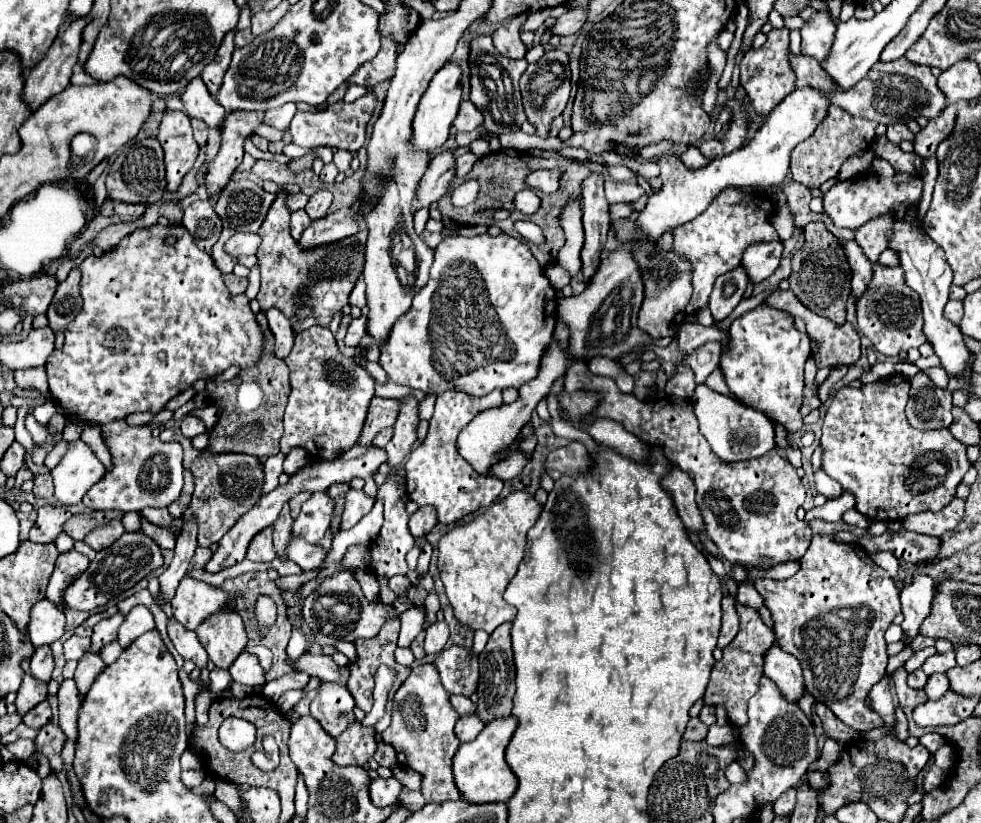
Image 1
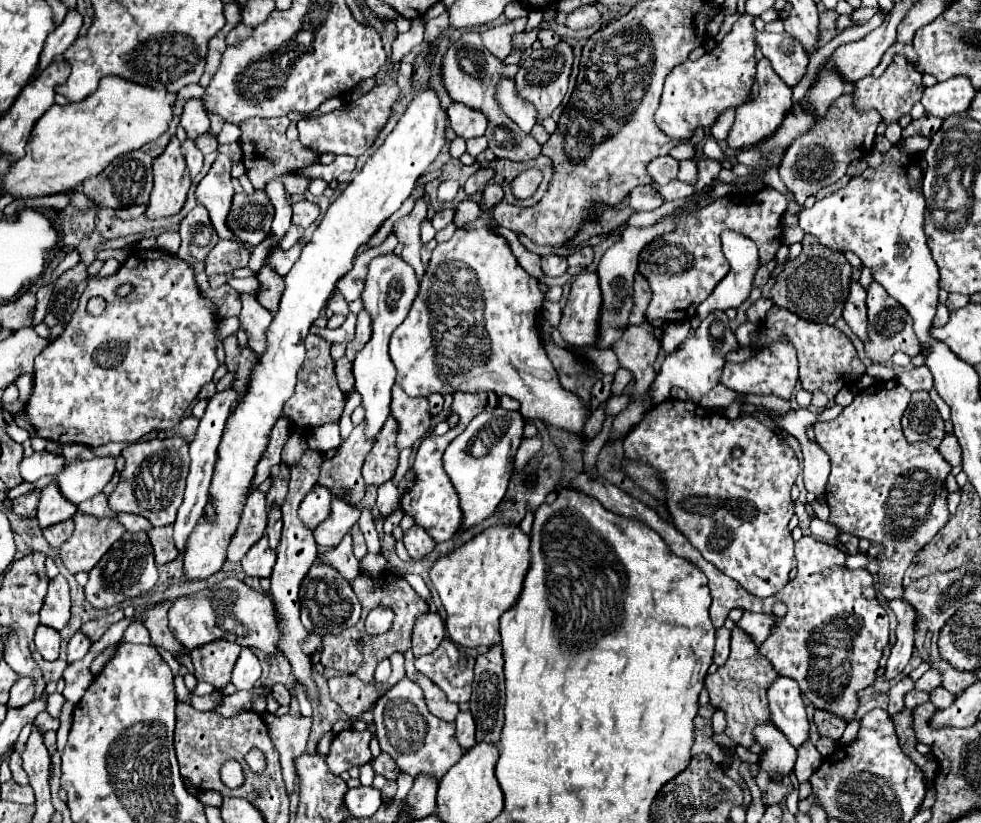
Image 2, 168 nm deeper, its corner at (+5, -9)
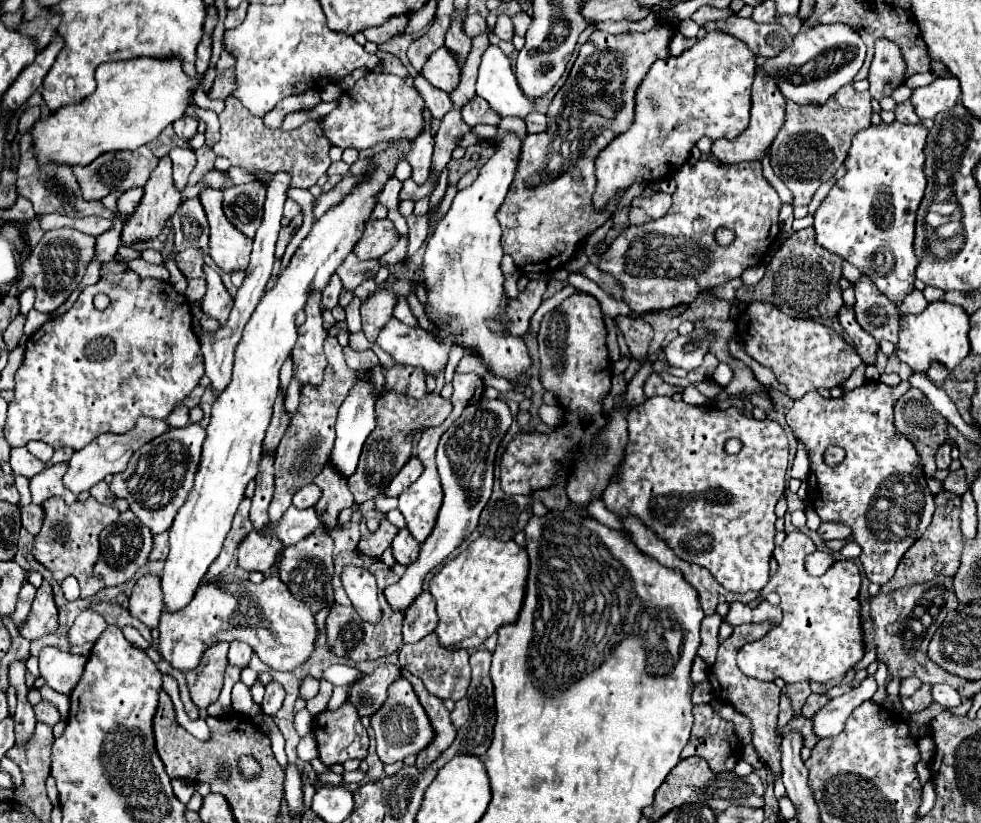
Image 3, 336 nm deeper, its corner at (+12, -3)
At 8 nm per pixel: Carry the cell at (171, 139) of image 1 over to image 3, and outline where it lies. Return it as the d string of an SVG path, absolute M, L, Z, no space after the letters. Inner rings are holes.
M162 157L158 167L152 171L148 183L144 185L144 197L140 201L140 205L136 207L136 211L132 213L132 217L124 223L124 231L122 231L122 243L134 243L134 241L146 241L156 237L162 227L166 225L166 221L174 215L174 211L180 207L182 199L180 199L180 191L174 187L174 179L172 179L172 161L170 157Z

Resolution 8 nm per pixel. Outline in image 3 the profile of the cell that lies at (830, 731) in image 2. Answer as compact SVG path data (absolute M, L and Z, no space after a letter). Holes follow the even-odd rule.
M812 693L808 699L806 699L806 703L804 703L804 707L802 707L802 715L804 715L804 711L806 711L806 715L804 717L808 717L808 719L812 719L812 715L816 715L824 705L828 703L828 697L826 695L818 695L818 693Z

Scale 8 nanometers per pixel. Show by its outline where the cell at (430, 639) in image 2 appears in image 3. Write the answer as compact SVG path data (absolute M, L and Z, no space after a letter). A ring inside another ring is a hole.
M430 593L418 595L418 599L414 599L414 603L406 609L404 615L404 623L402 623L404 643L418 643L428 633L432 633L436 625L438 625L438 615L432 595Z

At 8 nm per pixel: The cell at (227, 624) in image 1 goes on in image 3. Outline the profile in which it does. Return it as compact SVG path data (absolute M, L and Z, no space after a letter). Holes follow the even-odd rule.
M224 641L214 643L202 653L200 665L186 673L190 697L196 707L206 709L210 703L218 699L224 681L224 669L228 665L226 653L228 653L228 643Z

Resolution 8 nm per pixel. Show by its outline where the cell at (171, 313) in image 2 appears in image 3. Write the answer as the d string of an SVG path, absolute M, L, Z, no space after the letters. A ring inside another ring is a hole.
M126 269L122 273L106 273L106 275L100 277L98 283L84 287L84 291L80 293L80 297L76 299L74 307L68 313L44 323L40 327L40 331L30 335L30 339L26 343L24 363L16 371L16 387L14 387L16 395L8 405L8 419L6 419L6 427L4 427L4 437L12 447L22 447L32 439L40 439L40 441L46 441L48 445L52 445L54 449L58 449L58 447L82 449L102 433L122 435L122 433L132 431L140 417L166 419L172 413L172 409L192 393L192 389L198 385L198 379L202 375L204 375L204 359L202 359L202 351L200 351L200 341L198 341L196 333L192 331L192 313L190 313L190 303L186 301L186 297L176 293L174 287L170 283L166 283L166 281L158 281L158 279L152 279L152 277L146 277L142 281L142 277L132 269ZM96 293L104 293L104 295L110 297L110 305L104 311L96 309L94 303L92 303Z

